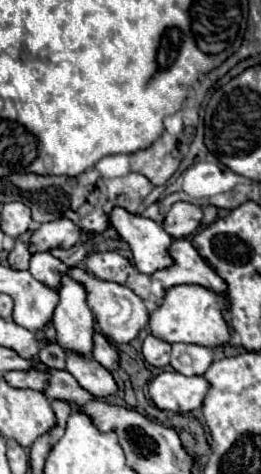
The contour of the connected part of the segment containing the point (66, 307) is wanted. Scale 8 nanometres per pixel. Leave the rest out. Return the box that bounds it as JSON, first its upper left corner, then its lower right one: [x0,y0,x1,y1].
[53,277,95,357]

